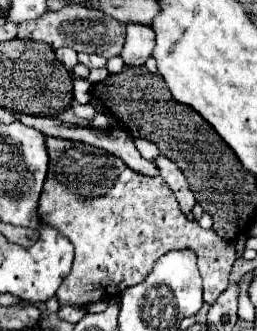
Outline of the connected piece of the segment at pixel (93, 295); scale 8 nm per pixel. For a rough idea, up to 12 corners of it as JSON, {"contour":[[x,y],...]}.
{"contour":[[46,138],[38,214],[72,242],[60,306],[114,300],[162,254],[198,256],[206,304],[234,244],[160,176]]}

